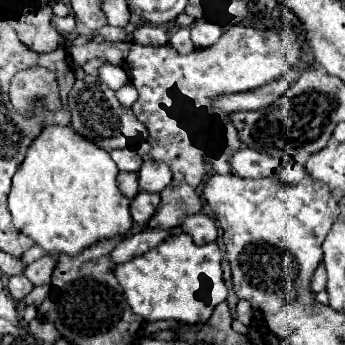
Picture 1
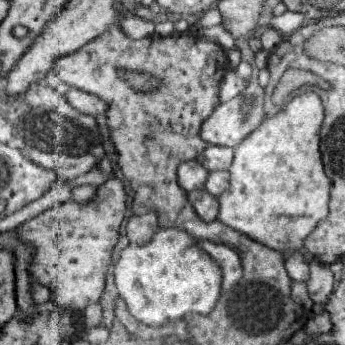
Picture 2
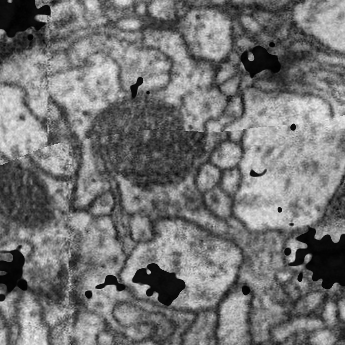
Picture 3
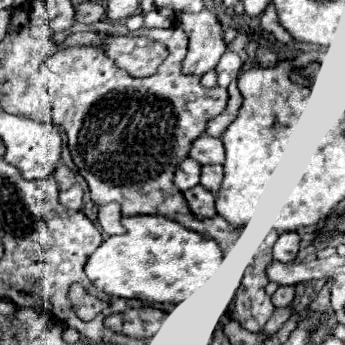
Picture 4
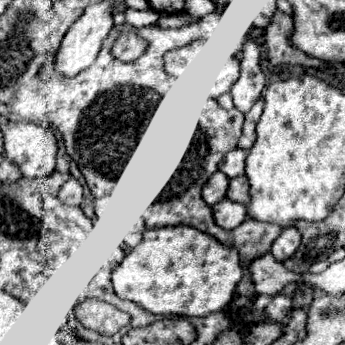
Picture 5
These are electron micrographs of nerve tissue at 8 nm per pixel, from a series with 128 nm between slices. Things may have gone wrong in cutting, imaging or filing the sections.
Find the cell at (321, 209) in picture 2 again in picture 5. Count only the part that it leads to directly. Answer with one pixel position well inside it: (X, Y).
(303, 150)

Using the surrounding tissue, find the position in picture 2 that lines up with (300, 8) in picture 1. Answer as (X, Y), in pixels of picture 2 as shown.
(44, 8)

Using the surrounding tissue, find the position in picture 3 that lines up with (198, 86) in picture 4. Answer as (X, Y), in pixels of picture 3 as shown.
(199, 93)

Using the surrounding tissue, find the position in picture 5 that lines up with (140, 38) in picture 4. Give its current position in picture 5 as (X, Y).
(131, 30)

